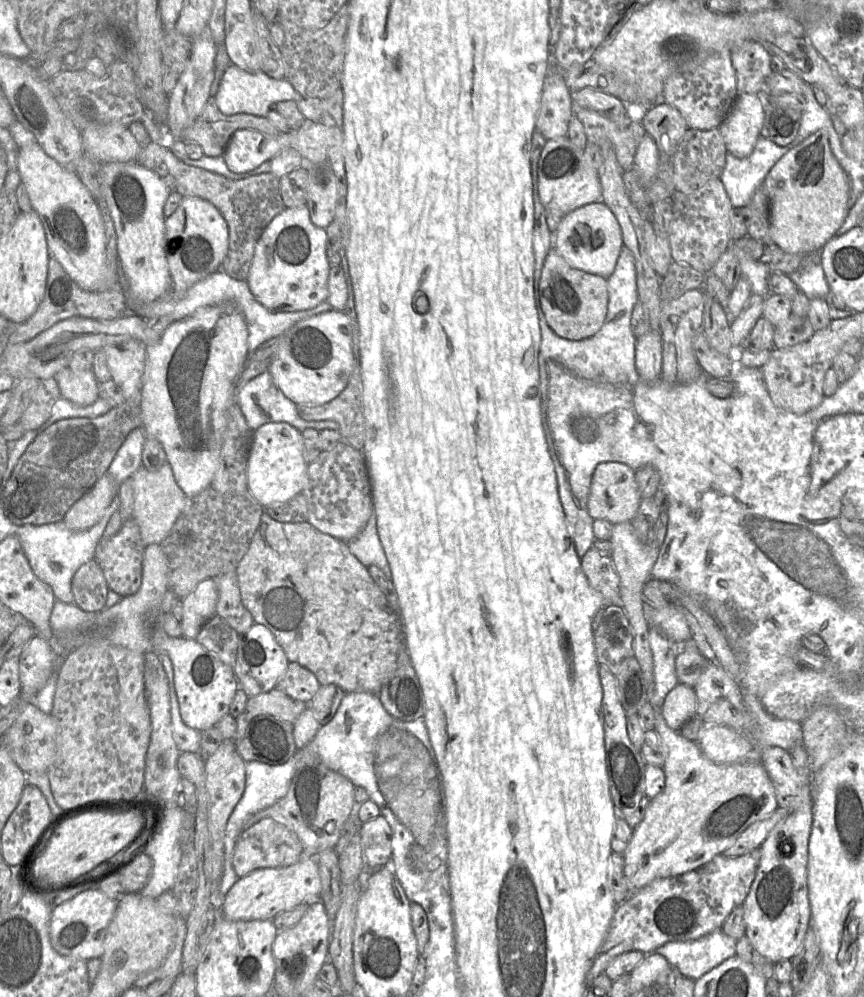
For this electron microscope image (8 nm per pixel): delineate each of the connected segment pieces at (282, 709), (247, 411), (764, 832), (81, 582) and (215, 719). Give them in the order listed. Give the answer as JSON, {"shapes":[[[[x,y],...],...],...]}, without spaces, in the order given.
{"shapes":[[[[277,688],[248,698],[244,712],[236,719],[235,743],[244,737],[248,725],[256,716],[269,714],[294,724],[308,706],[309,704],[294,700]]],[[[268,370],[243,387],[241,411],[254,431],[271,422],[289,423],[300,432],[306,428],[314,428],[310,426],[310,421],[299,416],[297,405],[281,392]]],[[[779,806],[772,814],[744,830],[737,840],[724,851],[723,855],[739,857],[759,848],[770,832],[785,821],[787,815],[788,811]]],[[[93,559],[83,564],[72,578],[74,601],[86,612],[97,612],[106,607],[109,587],[102,569]]],[[[168,637],[167,641],[162,643],[160,653],[166,653],[172,661],[174,683],[184,723],[200,732],[215,727],[228,714],[239,689],[234,669],[196,640],[185,637]]]]}

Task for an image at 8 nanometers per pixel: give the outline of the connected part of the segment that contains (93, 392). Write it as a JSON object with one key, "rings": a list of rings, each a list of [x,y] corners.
{"rings":[[[68,367],[56,375],[63,398],[78,406],[87,406],[99,398],[99,381],[92,368],[86,371],[75,372]]]}

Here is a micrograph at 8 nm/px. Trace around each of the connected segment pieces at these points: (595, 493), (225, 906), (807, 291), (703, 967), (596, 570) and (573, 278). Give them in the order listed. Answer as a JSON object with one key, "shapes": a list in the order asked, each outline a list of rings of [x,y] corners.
{"shapes":[[[[602,462],[596,466],[587,501],[587,510],[593,519],[606,520],[612,525],[631,521],[640,500],[635,470],[620,462]]],[[[304,856],[295,864],[256,870],[242,878],[224,895],[221,907],[230,920],[267,920],[301,903],[320,902],[321,880],[314,857]]],[[[809,256],[803,268],[792,273],[790,278],[810,300],[826,298],[830,292],[819,257]]],[[[717,929],[699,939],[673,941],[654,953],[663,956],[678,973],[696,981],[704,974],[735,955],[736,941]]],[[[595,548],[580,558],[581,568],[589,584],[598,591],[607,604],[620,605],[620,579],[609,556]]],[[[552,248],[545,258],[539,282],[536,283],[536,302],[550,328],[560,337],[583,340],[596,334],[605,322],[608,307],[607,279],[576,269]]]]}

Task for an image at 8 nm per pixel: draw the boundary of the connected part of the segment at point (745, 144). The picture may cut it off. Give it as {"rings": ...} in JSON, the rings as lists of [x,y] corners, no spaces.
{"rings":[[[759,93],[740,94],[718,128],[728,153],[737,158],[749,156],[760,136],[764,117],[764,103]]]}

